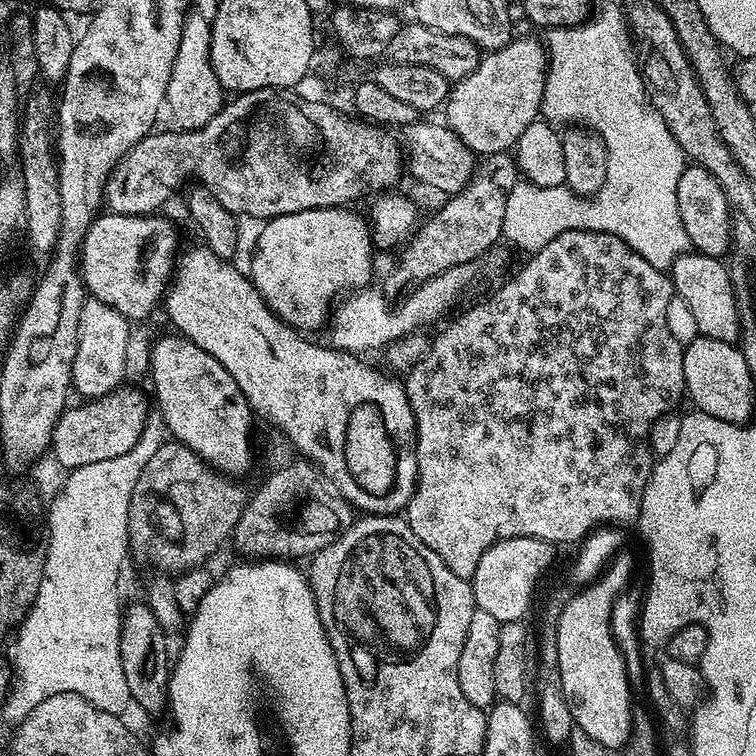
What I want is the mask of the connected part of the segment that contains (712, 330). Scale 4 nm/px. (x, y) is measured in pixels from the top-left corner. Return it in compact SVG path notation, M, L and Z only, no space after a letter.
M689 250L677 258L671 266L670 275L675 295L688 307L696 332L727 344L736 344L740 339L740 310L736 295L728 277L728 265L723 259L714 256L701 256Z

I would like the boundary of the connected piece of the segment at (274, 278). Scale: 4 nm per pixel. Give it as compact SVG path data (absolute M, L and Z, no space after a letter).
M348 206L302 210L298 214L273 216L261 227L264 229L261 230L260 237L256 240L256 249L252 252L250 279L260 291L260 297L284 323L300 330L320 326L322 328L329 319L330 309L337 298L353 290L369 287L373 283L372 229L365 217L363 220L358 213L351 212L352 210Z

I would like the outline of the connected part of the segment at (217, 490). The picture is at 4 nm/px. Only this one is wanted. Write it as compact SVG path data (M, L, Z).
M165 442L155 451L146 468L138 474L138 482L134 482L128 515L128 539L131 547L148 556L150 563L157 564L157 569L168 574L181 574L201 567L219 550L220 543L231 537L242 510L248 505L249 493L244 493L243 486L236 480L239 479L207 464L185 444Z

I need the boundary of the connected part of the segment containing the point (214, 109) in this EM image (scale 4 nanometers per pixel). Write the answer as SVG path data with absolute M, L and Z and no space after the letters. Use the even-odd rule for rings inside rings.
M196 10L189 11L184 17L182 38L178 42L178 54L174 58L174 66L170 74L170 84L166 90L166 112L176 119L175 127L180 130L205 128L226 103L226 93L214 74L214 66L210 58L210 42L212 41L212 25L209 17Z

